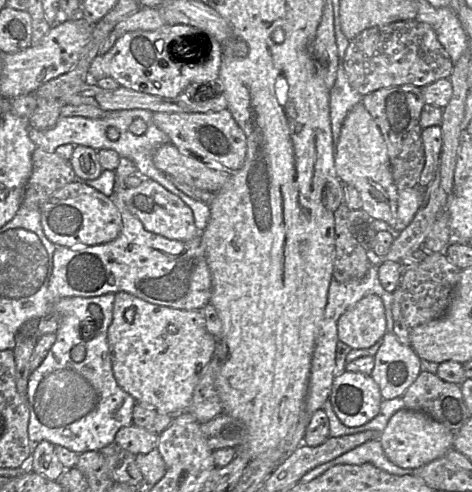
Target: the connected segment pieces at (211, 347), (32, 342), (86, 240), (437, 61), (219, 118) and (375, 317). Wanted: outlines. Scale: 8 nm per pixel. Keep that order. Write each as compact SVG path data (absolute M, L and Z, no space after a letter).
M127 292L115 294L113 320L107 330L107 339L113 374L119 386L136 402L170 415L188 410L194 389L214 359L217 344L220 344L207 331L200 310L180 310L156 305Z
M32 318L24 322L15 335L16 345L12 349L16 356L16 382L21 395L27 392L28 378L31 374L31 356L40 335L38 324L40 318Z
M78 182L65 185L50 197L40 210L40 221L46 237L56 247L66 248L108 243L122 229L121 213L112 199Z
M415 19L365 29L349 42L344 69L353 89L364 96L382 88L401 85L424 87L449 78L454 63L430 25Z
M227 109L209 113L154 112L152 122L170 138L171 144L184 153L228 171L236 171L244 164L246 136Z
M370 294L346 310L337 322L338 339L352 349L364 349L381 340L386 329L381 298Z

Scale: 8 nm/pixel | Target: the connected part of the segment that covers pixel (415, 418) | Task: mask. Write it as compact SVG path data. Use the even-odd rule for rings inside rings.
M403 408L392 415L379 441L386 457L401 468L416 469L443 456L453 449L455 431L450 430L428 414Z

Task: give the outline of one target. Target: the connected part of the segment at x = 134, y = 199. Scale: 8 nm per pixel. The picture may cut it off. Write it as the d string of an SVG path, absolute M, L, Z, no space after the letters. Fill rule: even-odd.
M144 178L139 186L124 189L123 200L128 211L136 216L141 221L144 228L149 232L179 241L188 241L200 233L195 226L192 210L178 196L152 179Z

